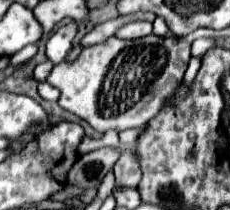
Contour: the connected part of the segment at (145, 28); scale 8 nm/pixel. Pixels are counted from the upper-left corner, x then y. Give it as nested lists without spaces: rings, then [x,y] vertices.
[[[134,21],[134,23],[128,23],[124,27],[118,29],[118,37],[120,39],[138,39],[138,37],[146,37],[152,33],[152,23],[146,23],[146,21]]]

